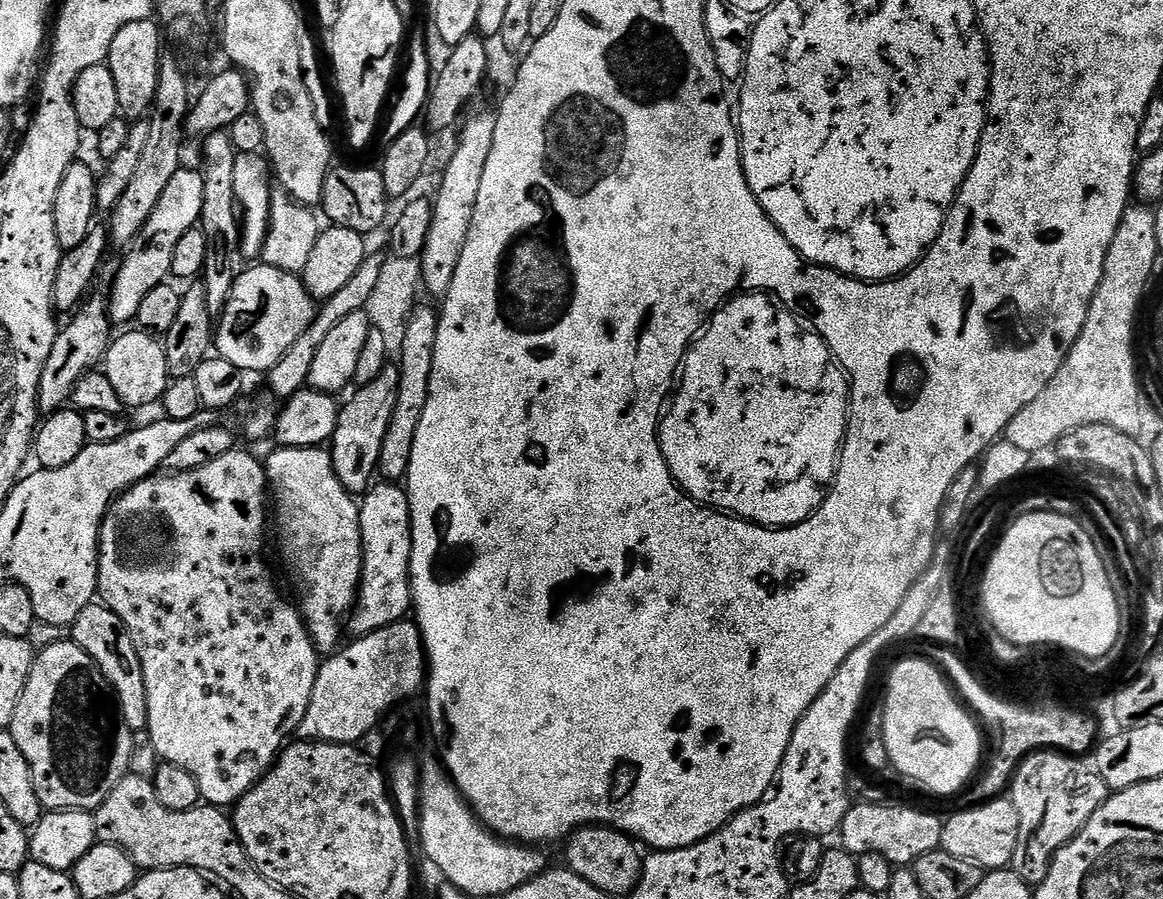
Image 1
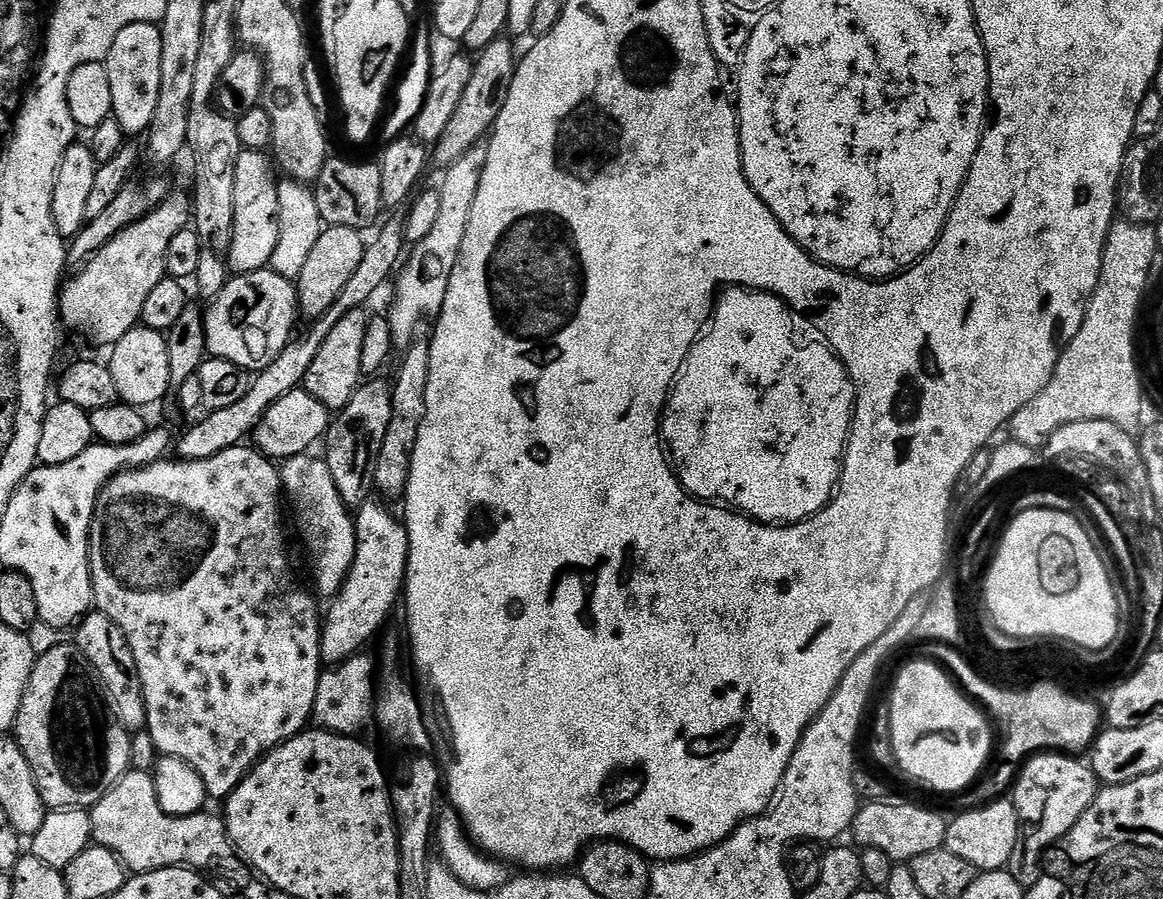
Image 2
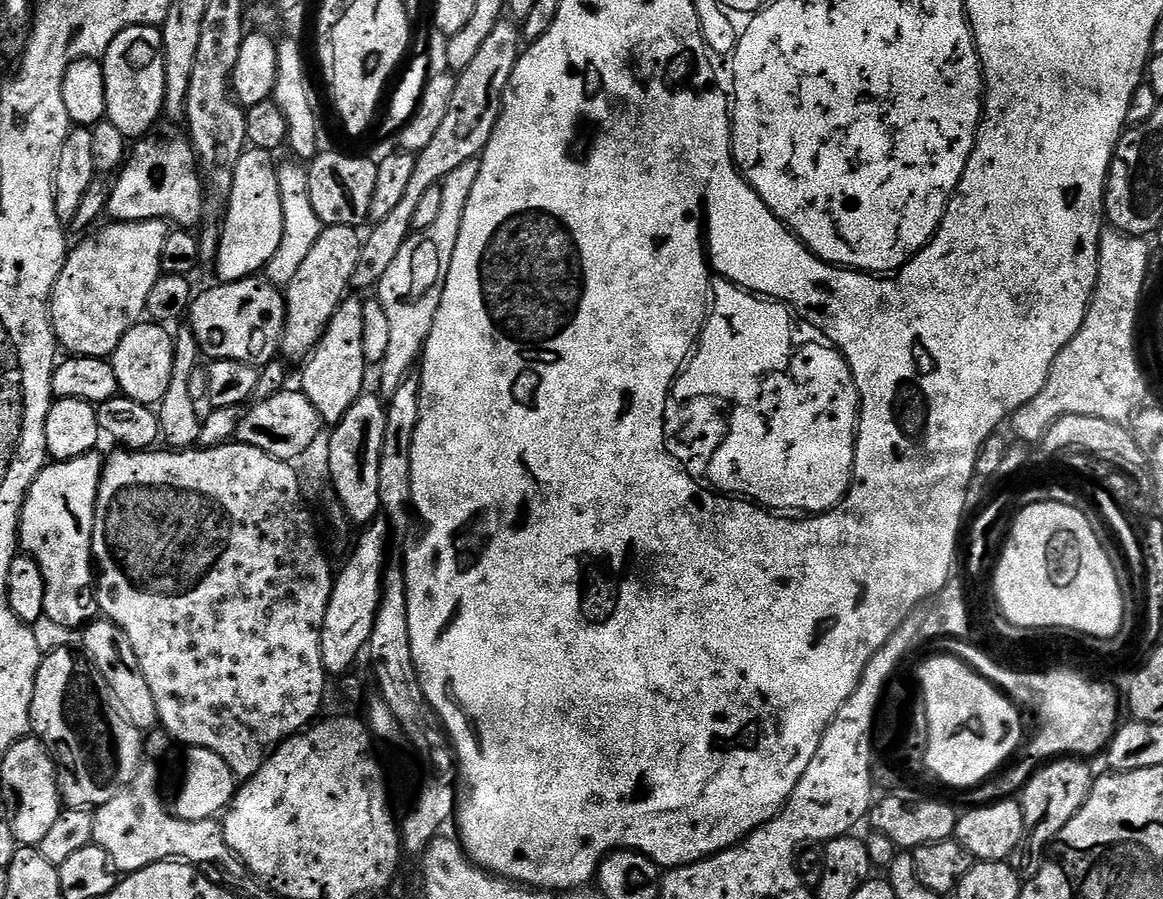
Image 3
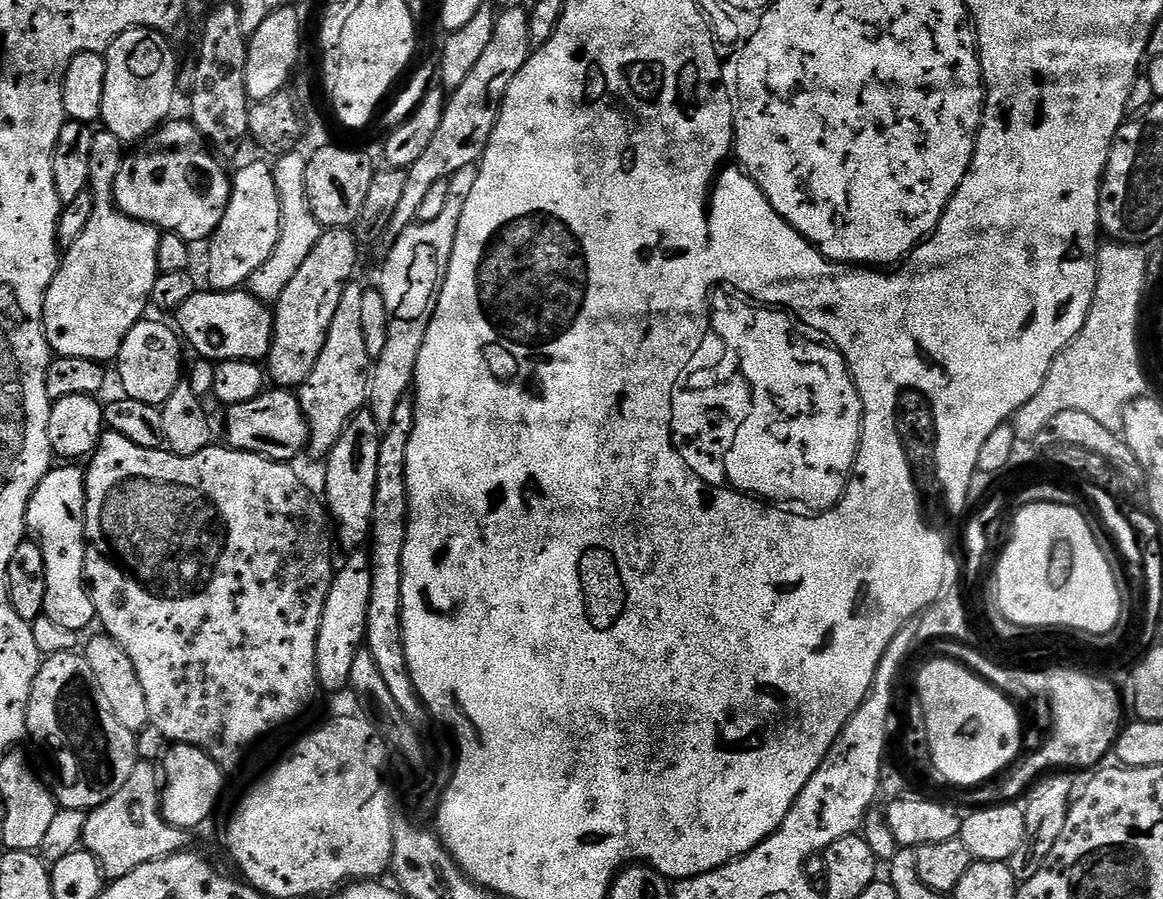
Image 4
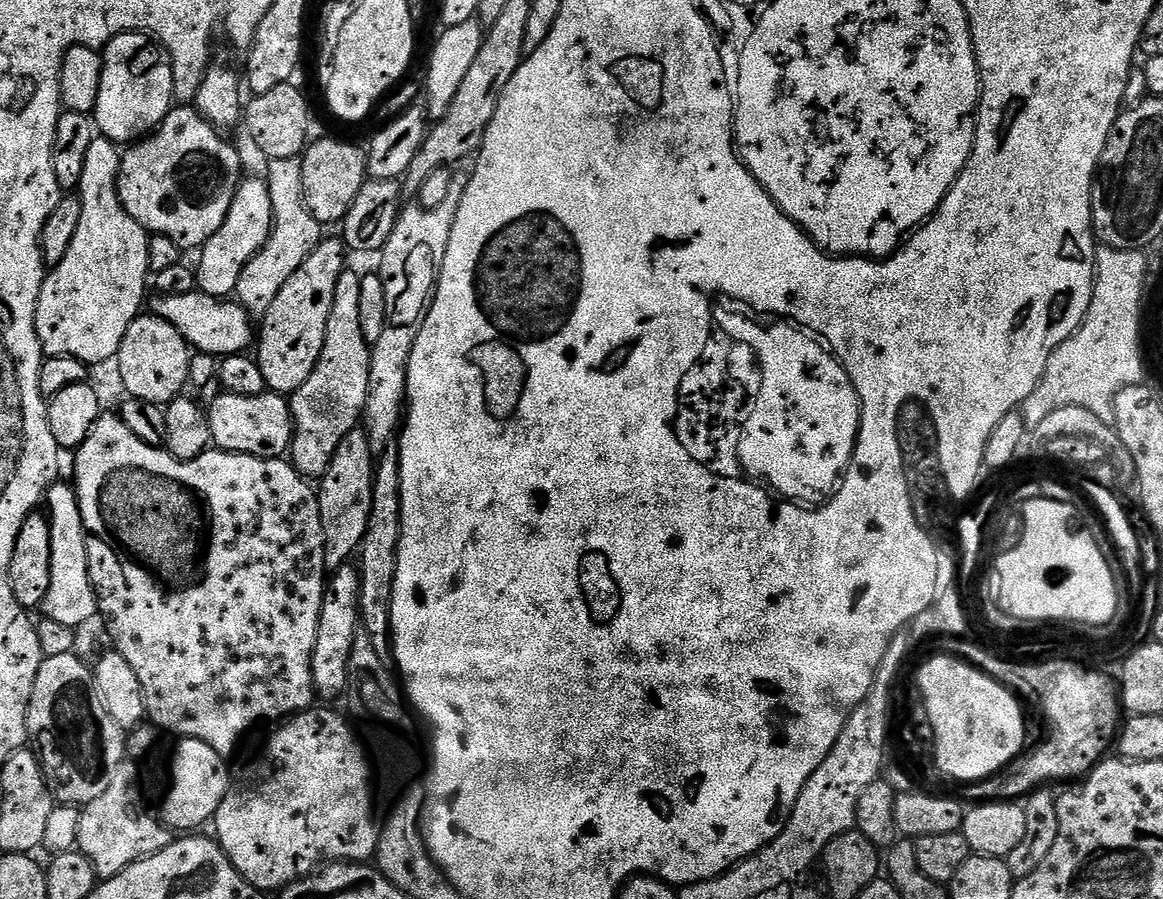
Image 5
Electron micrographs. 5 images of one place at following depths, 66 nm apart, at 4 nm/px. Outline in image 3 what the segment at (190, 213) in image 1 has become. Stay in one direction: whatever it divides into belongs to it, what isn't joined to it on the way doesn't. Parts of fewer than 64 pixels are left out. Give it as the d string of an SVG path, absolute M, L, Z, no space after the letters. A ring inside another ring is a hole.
M119 221L108 224L96 234L91 233L86 238L91 237L90 239L77 247L75 245L69 251L62 274L56 279L52 291L50 311L56 343L63 351L65 348L65 353L73 356L111 357L124 335L145 319L146 298L150 298L151 287L162 275L160 270L162 247L170 231L167 221Z

